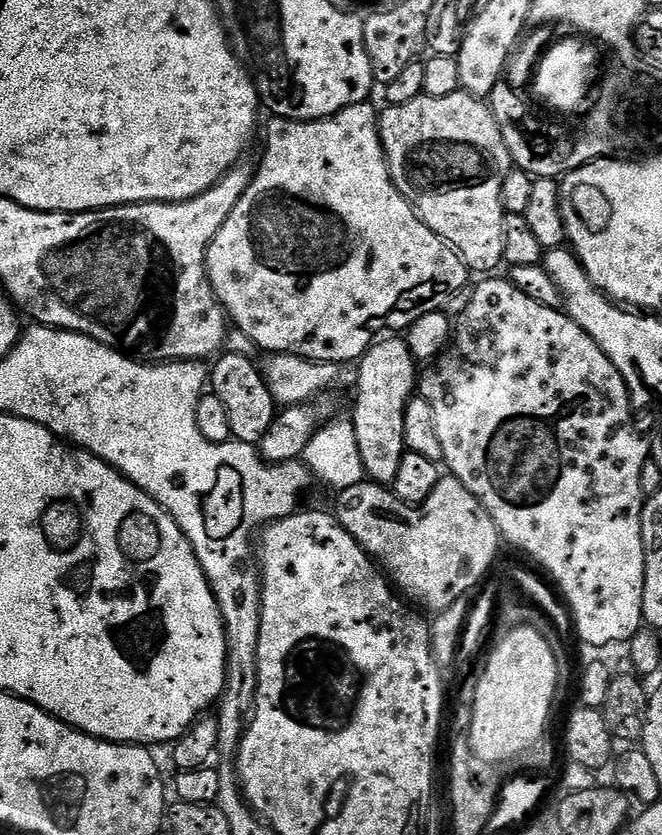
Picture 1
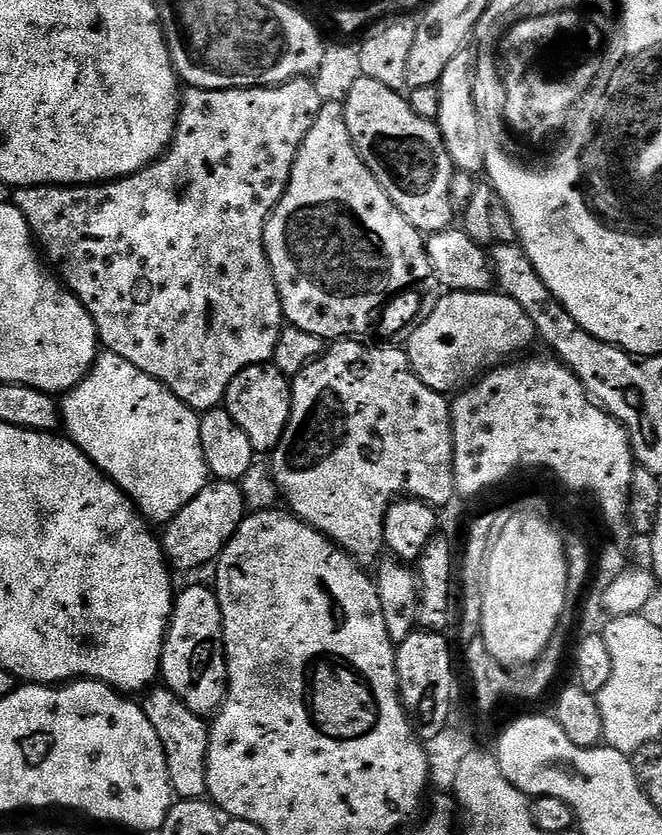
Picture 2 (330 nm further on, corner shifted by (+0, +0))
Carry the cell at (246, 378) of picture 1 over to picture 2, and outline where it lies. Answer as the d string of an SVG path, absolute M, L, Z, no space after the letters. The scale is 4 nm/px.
M272 362L250 366L232 379L222 407L230 414L230 418L234 418L234 422L238 422L238 426L242 426L246 438L250 438L250 446L257 454L271 454L290 422L291 379L281 373Z

